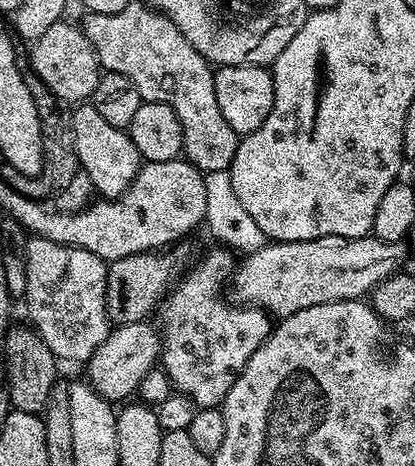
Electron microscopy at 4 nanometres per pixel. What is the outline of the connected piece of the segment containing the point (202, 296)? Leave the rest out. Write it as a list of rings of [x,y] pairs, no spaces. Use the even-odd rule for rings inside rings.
[[[214,247],[211,253],[206,253],[202,257],[202,262],[198,266],[191,268],[189,271],[182,274],[180,280],[171,288],[170,292],[162,298],[162,304],[157,310],[156,317],[162,320],[160,324],[160,332],[162,335],[162,352],[160,354],[160,368],[168,375],[171,386],[181,396],[190,398],[198,409],[217,409],[221,406],[222,401],[228,395],[228,391],[232,387],[232,383],[236,383],[236,379],[240,375],[240,371],[244,371],[244,367],[248,363],[248,359],[252,359],[252,355],[256,351],[256,347],[260,347],[270,337],[270,330],[272,328],[272,318],[265,309],[257,307],[247,307],[242,303],[233,303],[229,305],[228,302],[222,298],[222,288],[227,288],[228,282],[233,278],[236,268],[236,260],[234,261],[235,254],[225,247]]]

